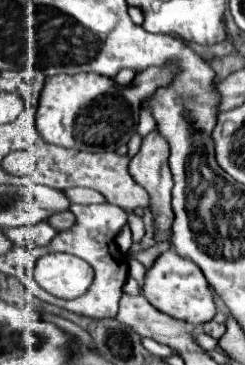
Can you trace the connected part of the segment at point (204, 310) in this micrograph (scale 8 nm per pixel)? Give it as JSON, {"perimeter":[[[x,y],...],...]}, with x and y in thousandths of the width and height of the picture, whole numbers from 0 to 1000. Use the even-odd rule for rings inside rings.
{"perimeter":[[[710,685],[669,690],[629,718],[629,729],[612,740],[596,740],[596,767],[588,767],[588,784],[580,784],[580,805],[653,855],[669,855],[702,871],[727,871],[743,882],[776,882],[792,893],[857,882],[882,866],[873,795],[857,789],[824,740],[776,707],[727,701]]]}

